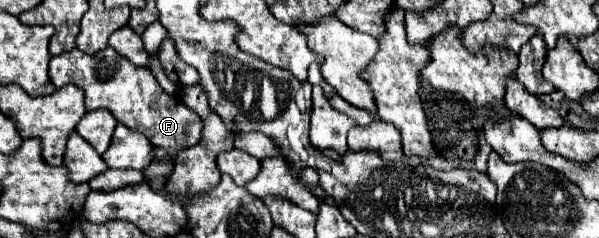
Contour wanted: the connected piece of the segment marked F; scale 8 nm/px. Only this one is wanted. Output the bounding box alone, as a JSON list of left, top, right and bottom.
[50,45,202,157]

